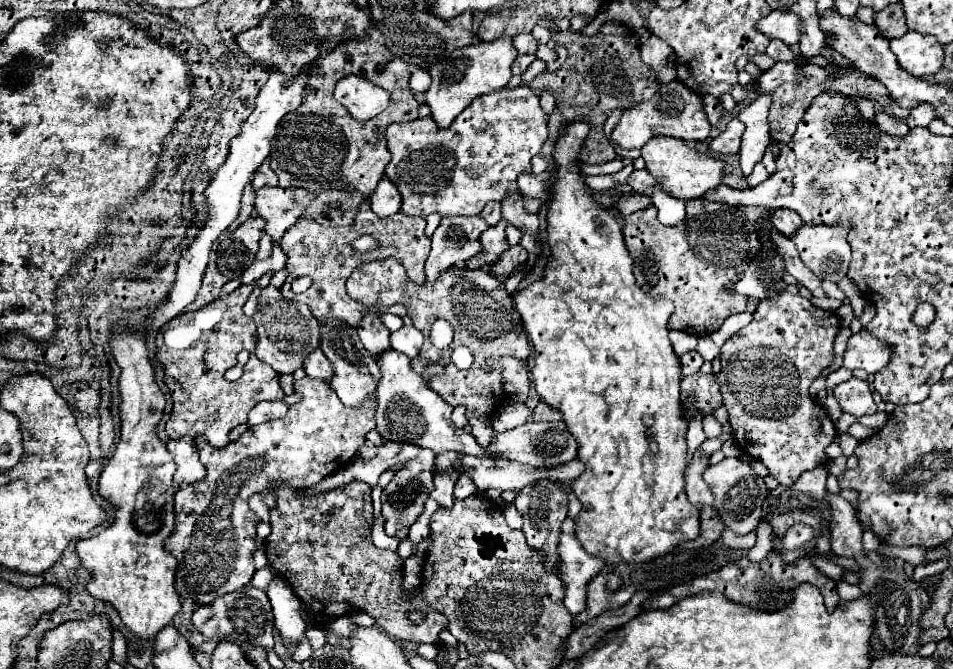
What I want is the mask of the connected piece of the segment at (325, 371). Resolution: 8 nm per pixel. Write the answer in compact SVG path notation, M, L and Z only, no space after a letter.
M321 349L313 351L307 359L305 359L305 371L307 377L311 379L319 379L319 381L331 381L331 377L335 375L335 371L331 369L331 361L327 361L327 357L323 355Z

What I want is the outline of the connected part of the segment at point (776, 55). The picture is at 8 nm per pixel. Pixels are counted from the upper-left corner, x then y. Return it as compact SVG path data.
M779 39L771 40L765 52L776 62L794 60L798 63L801 60L801 57L795 56L790 48Z

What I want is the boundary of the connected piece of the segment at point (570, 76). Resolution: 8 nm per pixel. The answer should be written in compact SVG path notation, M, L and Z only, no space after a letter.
M605 23L601 31L593 37L583 37L575 31L555 31L551 29L551 35L557 43L565 45L569 49L567 61L553 73L543 71L531 81L531 89L539 95L543 89L549 89L557 101L557 107L563 113L565 121L583 119L589 123L591 131L585 139L585 151L581 159L585 163L607 163L617 157L613 145L607 141L603 133L605 119L615 109L629 109L631 105L639 105L643 101L649 101L661 87L657 75L653 69L643 63L639 55L639 41L633 31L629 31L621 23Z

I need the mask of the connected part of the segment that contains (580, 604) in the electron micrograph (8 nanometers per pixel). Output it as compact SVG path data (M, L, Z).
M561 533L559 543L561 579L565 581L565 607L571 615L585 609L585 585L603 569L603 559L583 551L583 545L575 537Z

